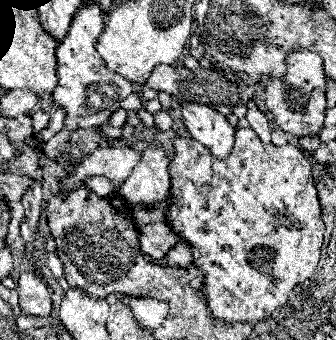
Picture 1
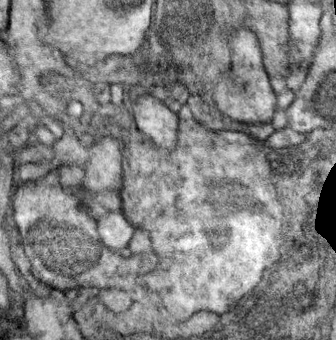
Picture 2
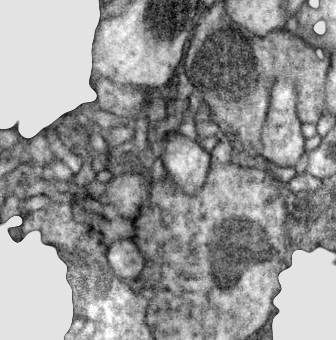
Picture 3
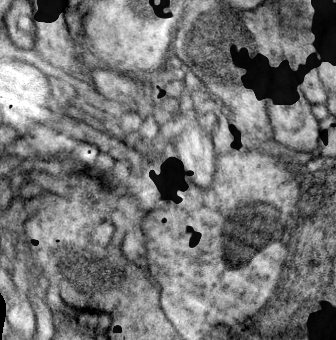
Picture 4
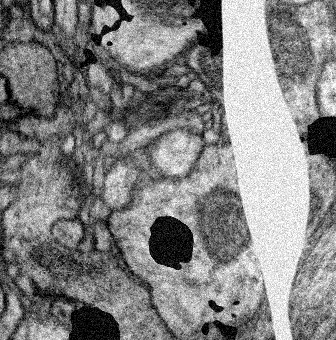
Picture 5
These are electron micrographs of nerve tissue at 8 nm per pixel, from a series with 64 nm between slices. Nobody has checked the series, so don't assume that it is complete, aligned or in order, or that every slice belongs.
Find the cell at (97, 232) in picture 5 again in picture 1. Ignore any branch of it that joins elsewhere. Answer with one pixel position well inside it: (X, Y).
(157, 241)

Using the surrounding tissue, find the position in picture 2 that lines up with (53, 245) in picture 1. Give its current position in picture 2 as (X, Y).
(19, 238)

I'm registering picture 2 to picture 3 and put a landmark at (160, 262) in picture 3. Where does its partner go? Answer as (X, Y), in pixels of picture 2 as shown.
(149, 228)

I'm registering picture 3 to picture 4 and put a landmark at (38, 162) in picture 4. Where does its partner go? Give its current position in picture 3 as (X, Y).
(33, 167)

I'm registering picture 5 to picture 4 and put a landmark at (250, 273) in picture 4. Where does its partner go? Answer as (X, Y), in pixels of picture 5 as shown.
(240, 273)

